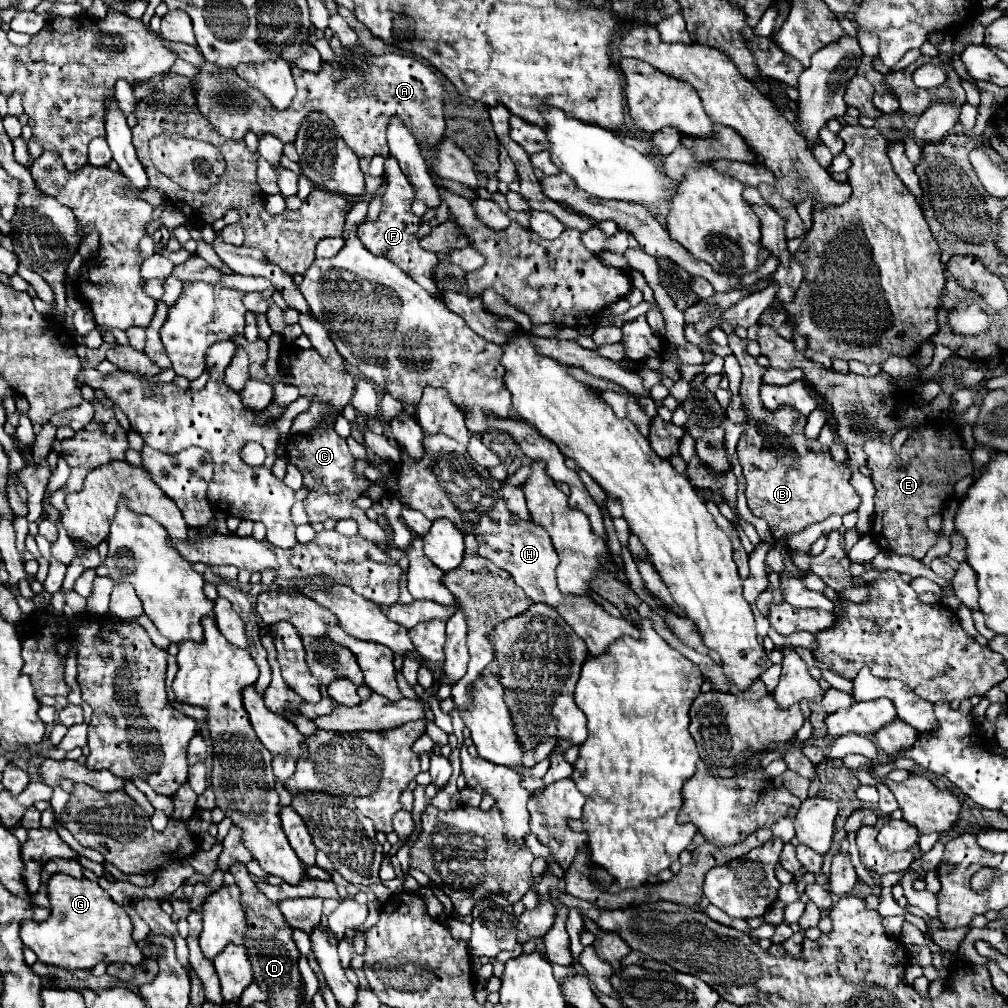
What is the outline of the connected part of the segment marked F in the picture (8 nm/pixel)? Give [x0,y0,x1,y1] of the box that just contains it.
[359,156,441,301]

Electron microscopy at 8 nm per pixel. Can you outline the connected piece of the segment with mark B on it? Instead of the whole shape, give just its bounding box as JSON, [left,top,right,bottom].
[729,335,861,541]

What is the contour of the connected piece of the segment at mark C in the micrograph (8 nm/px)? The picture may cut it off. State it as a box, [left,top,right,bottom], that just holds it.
[287,425,387,543]

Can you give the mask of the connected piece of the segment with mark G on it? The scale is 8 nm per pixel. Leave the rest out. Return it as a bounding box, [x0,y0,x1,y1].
[21,873,145,969]

